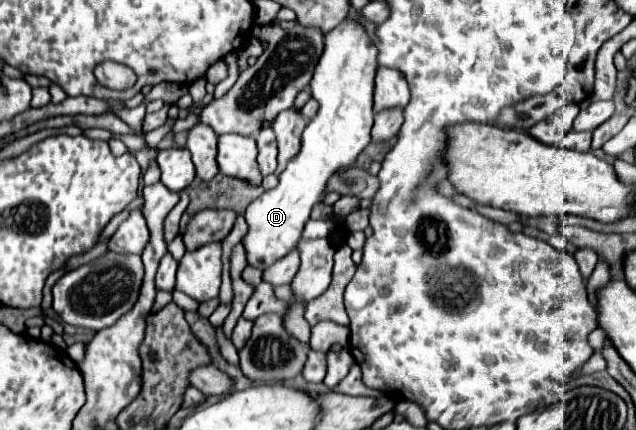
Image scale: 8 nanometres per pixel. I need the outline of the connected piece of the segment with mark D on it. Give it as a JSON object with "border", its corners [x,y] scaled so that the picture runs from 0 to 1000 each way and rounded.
{"border":[[[558,42],[539,47],[511,79],[511,116],[489,186],[489,219],[502,237],[502,260],[476,307],[473,353],[439,405],[439,428],[398,465],[385,493],[392,535],[379,567],[385,572],[392,619],[417,628],[464,577],[492,474],[508,465],[517,409],[533,391],[555,386],[564,353],[583,330],[590,163],[593,112],[574,60]]]}

